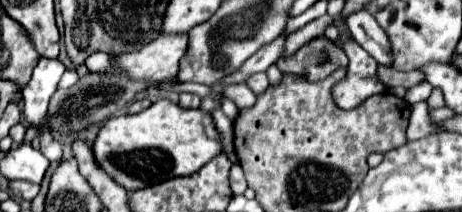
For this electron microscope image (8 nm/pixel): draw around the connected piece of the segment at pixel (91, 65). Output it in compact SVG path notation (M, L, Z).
M105 52L91 54L91 56L85 60L85 66L87 66L91 72L107 72L107 70L111 68L111 56L105 54Z

